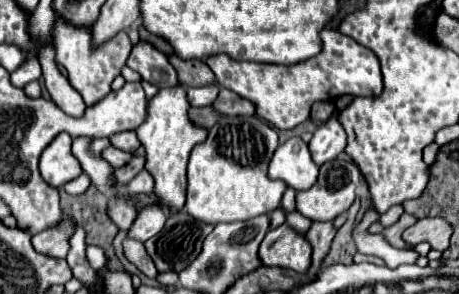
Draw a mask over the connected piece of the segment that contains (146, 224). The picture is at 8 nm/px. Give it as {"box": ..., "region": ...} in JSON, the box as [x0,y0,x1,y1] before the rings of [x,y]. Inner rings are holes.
{"box":[129,207,167,241],"region":[[[145,207],[145,211],[137,213],[137,223],[129,229],[129,237],[137,241],[147,241],[157,235],[167,221],[167,215],[157,207]]]}

